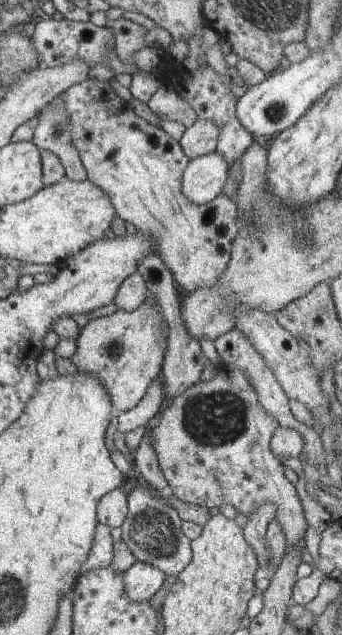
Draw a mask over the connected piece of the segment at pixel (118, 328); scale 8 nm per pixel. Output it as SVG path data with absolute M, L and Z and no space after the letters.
M148 294L146 300L132 312L117 310L114 314L91 320L82 328L77 336L77 347L71 356L72 362L80 373L97 377L109 394L114 412L121 413L132 410L146 394L154 379L162 374L163 358L167 346L168 330L164 318L158 308L155 297Z

